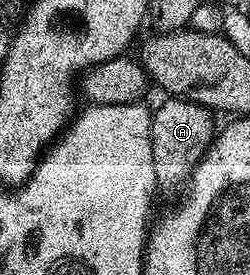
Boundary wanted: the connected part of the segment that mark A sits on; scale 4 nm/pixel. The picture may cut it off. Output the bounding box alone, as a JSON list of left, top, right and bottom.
[151,98,217,193]

